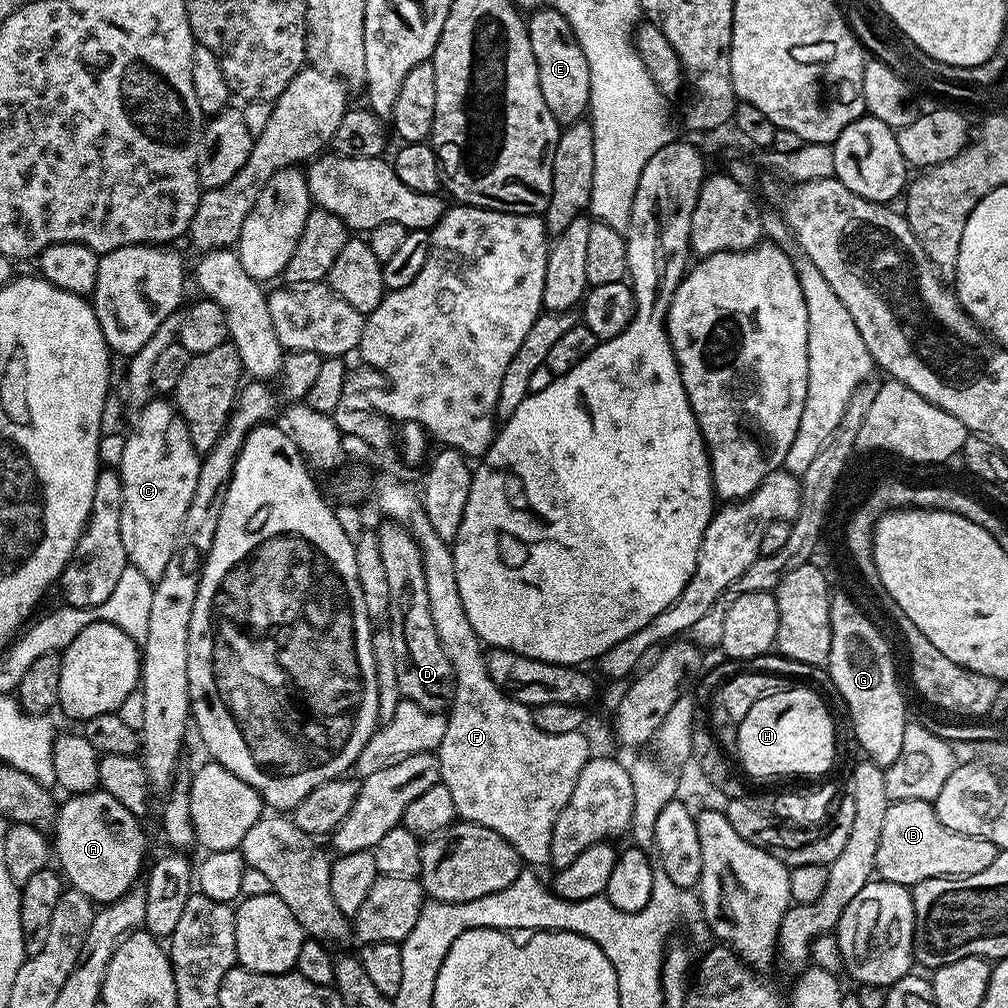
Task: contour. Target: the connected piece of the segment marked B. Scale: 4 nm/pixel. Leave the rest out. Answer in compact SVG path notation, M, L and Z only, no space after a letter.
M926 800L889 803L882 838L878 841L875 875L895 884L911 886L926 878L978 874L996 860L994 842L981 836L958 834L938 822L935 807Z

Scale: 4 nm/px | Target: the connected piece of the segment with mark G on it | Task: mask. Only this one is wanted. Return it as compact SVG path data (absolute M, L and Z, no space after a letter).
M844 592L832 596L830 626L832 637L826 667L848 707L851 735L856 735L867 759L887 770L901 753L902 736L910 723L904 709L904 696L896 681L892 648L887 638L876 629L875 622Z

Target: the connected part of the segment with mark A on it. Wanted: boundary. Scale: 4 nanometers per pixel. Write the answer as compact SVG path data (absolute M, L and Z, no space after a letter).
M103 790L94 792L82 792L72 794L67 797L68 801L59 805L56 819L54 821L54 856L60 859L58 863L59 871L63 879L71 887L76 888L82 894L86 894L97 905L103 906L112 904L118 898L122 898L126 893L133 891L137 887L136 879L141 879L146 868L144 855L148 852L148 840L144 837L144 828L141 821L122 802L110 798Z

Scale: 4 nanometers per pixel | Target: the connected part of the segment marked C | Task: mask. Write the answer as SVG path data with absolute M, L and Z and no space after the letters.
M149 399L135 415L136 425L124 440L118 463L124 499L122 546L126 546L129 565L155 582L162 578L170 554L174 554L182 518L186 518L194 486L198 486L202 456L193 446L190 430L171 399Z

